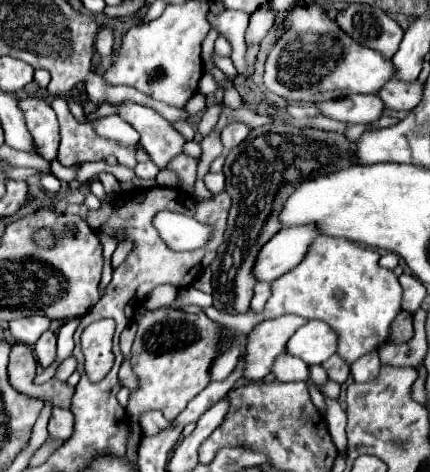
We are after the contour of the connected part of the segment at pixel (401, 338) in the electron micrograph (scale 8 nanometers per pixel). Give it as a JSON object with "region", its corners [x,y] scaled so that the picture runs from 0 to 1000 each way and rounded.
{"region":[[[935,657],[930,669],[921,669],[921,678],[912,682],[912,703],[902,712],[907,729],[940,729],[958,716],[958,665]]]}

